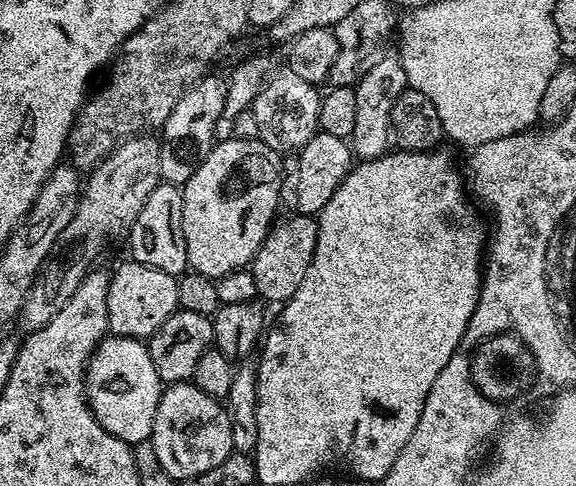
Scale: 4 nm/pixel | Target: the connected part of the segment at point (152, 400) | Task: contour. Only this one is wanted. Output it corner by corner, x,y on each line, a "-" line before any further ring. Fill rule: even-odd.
106,336
92,351
84,372
84,396
92,414
106,432
135,444
151,439
154,412
160,408
162,383
150,360
147,345
139,338

